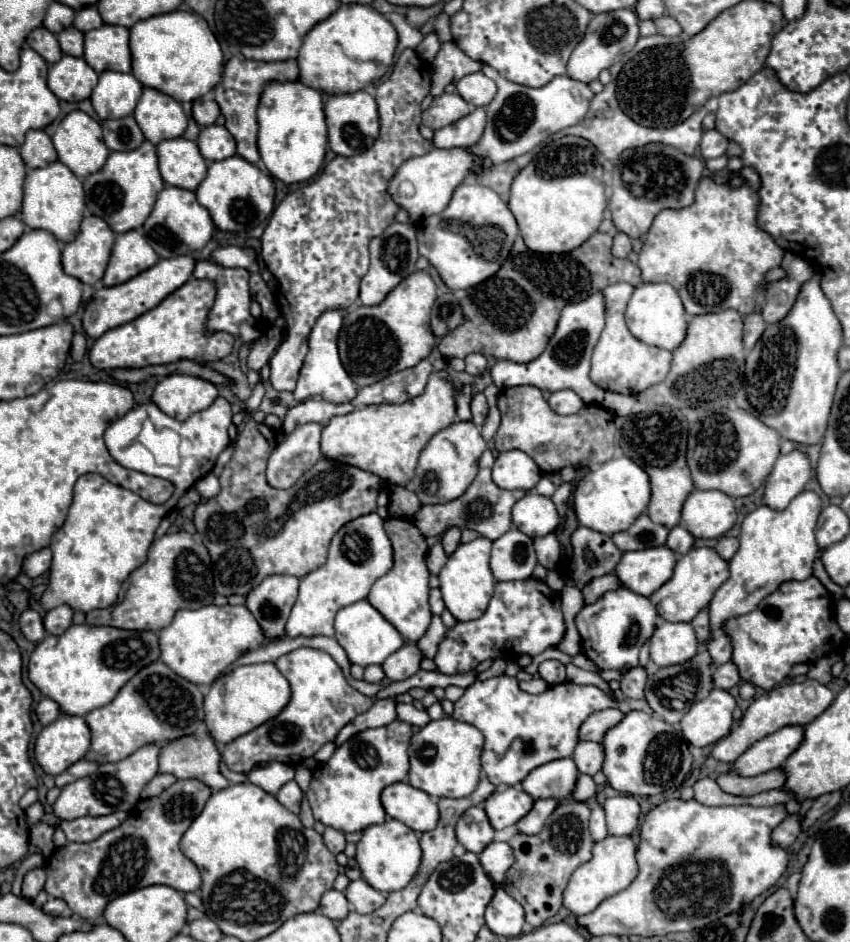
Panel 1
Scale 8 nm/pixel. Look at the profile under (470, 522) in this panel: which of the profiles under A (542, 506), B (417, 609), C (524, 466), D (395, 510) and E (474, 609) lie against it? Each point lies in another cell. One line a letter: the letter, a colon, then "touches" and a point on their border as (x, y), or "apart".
A: touches (513, 505)
B: touches (418, 529)
C: touches (498, 485)
D: touches (416, 511)
E: touches (486, 537)

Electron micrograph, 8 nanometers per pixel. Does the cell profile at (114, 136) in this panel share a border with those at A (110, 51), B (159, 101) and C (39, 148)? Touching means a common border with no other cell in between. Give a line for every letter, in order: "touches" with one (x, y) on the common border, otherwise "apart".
A: apart
B: touches (138, 126)
C: apart

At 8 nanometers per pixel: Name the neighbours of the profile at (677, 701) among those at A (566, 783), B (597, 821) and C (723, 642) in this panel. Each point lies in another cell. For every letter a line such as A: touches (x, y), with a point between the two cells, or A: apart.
A: apart
B: apart
C: touches (710, 654)

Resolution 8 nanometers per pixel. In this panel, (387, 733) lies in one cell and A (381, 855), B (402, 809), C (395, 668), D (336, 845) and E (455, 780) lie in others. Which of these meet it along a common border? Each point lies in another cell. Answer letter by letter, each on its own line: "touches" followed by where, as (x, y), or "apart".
A: touches (374, 823)
B: touches (380, 795)
C: apart
D: touches (335, 829)
E: touches (408, 756)

